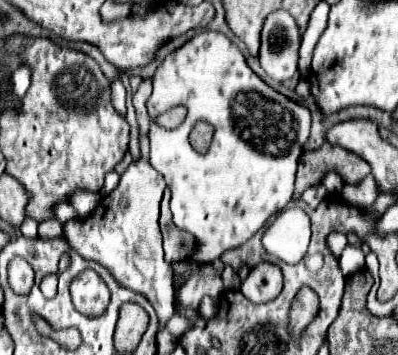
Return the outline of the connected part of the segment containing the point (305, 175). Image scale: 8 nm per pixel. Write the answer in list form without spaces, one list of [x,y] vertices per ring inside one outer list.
[[[324,143],[322,149],[308,151],[302,155],[298,163],[298,177],[296,177],[296,193],[294,199],[302,195],[304,189],[318,185],[326,171],[336,169],[346,183],[358,183],[366,173],[370,173],[370,167],[364,159],[360,159],[356,153],[346,151],[344,147],[334,147],[330,143]]]

